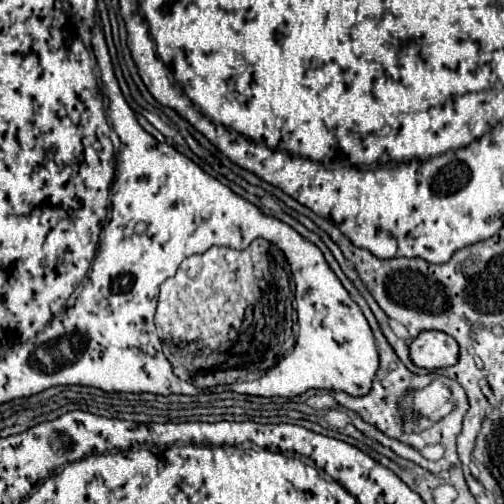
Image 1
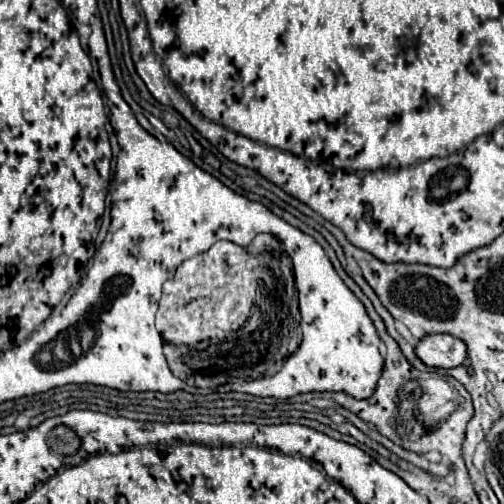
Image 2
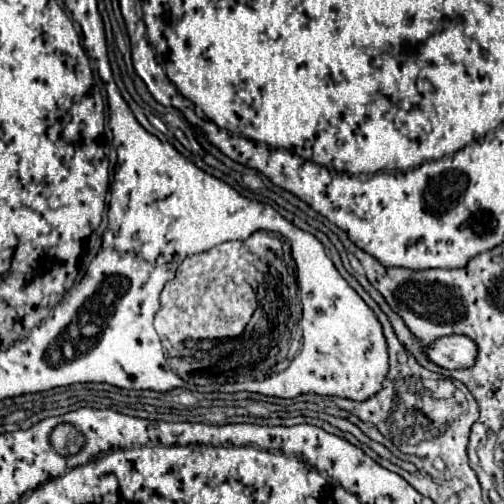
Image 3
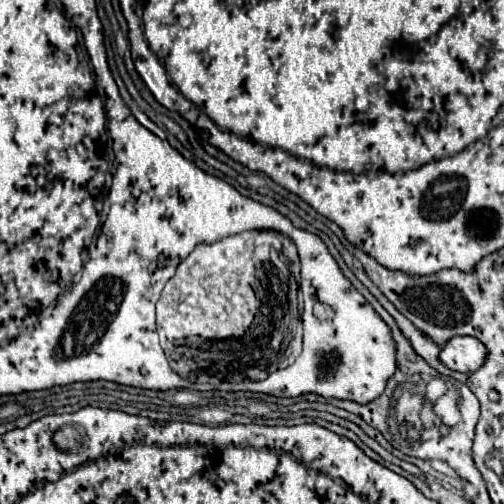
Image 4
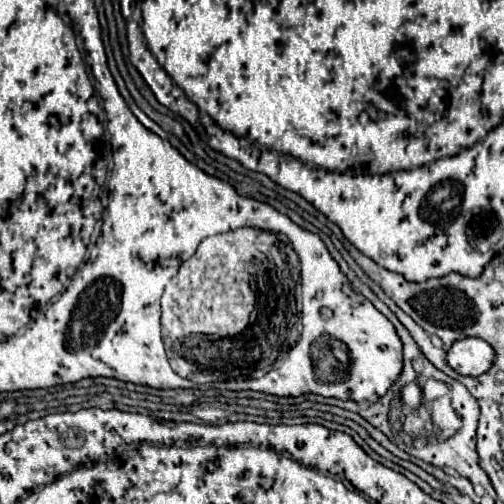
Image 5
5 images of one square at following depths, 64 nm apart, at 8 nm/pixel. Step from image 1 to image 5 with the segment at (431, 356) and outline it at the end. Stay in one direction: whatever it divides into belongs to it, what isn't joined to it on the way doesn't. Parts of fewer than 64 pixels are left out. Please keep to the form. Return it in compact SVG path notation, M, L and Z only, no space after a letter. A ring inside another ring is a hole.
M460 338L446 352L446 362L462 376L480 376L492 366L494 350L480 338Z

